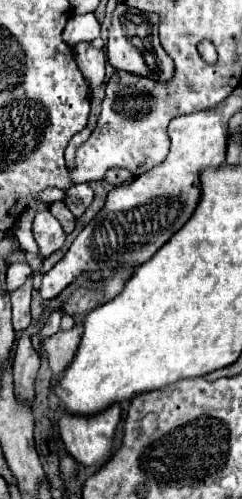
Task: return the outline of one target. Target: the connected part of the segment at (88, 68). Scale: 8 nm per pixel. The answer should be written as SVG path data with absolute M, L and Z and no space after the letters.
M79 42L75 48L75 60L83 76L87 78L91 90L103 86L105 80L105 52L103 48L95 48L91 42Z

